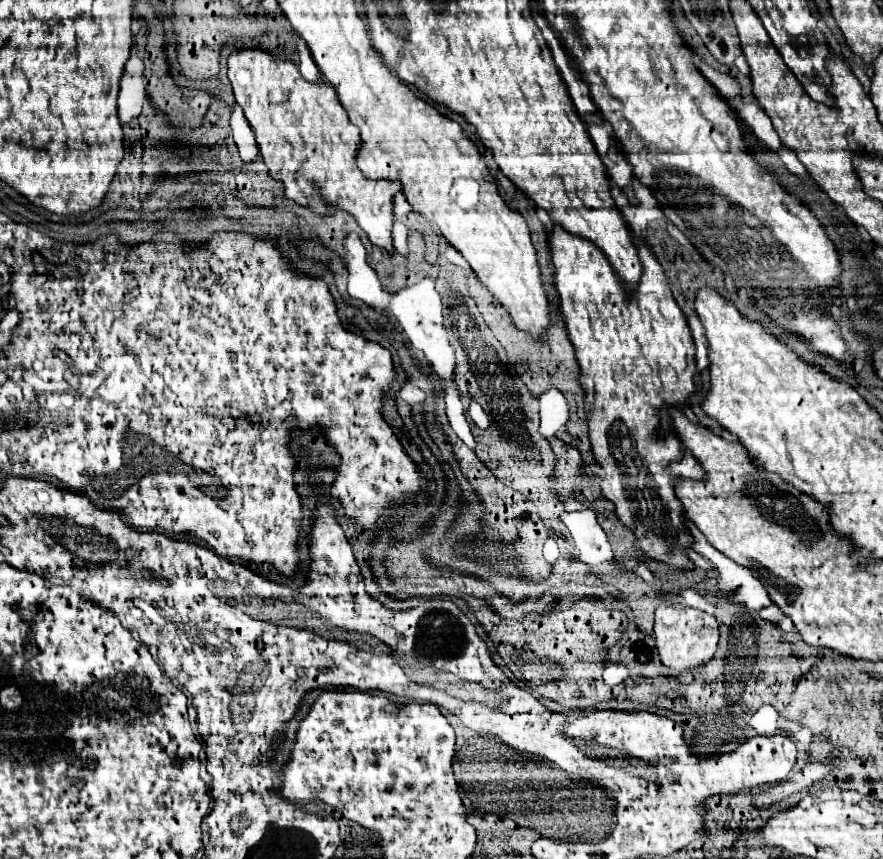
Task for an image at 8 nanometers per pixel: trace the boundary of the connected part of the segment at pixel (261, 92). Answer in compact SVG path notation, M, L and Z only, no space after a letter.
M235 47L233 53L227 59L229 67L229 81L233 85L235 101L243 109L255 139L259 153L269 169L269 175L273 179L279 179L285 183L285 195L299 205L309 205L309 183L329 197L333 205L339 209L349 211L355 215L359 227L367 233L369 241L377 247L387 249L393 253L393 239L391 239L391 225L393 225L393 195L401 189L401 183L395 179L377 179L371 181L361 175L361 171L355 165L355 151L357 143L361 141L357 127L353 127L345 115L345 109L341 103L337 103L337 95L333 91L333 85L325 79L321 81L307 81L301 73L297 63L293 61L279 61L275 53L261 49L261 47Z

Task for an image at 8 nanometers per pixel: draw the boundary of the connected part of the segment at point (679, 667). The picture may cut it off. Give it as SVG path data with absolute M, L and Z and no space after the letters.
M663 601L655 609L655 641L657 649L661 655L661 661L675 669L675 671L685 671L691 667L697 667L705 661L709 661L717 649L719 641L719 629L717 621L713 615L707 615L699 609L693 609L689 605L677 603L677 601Z

